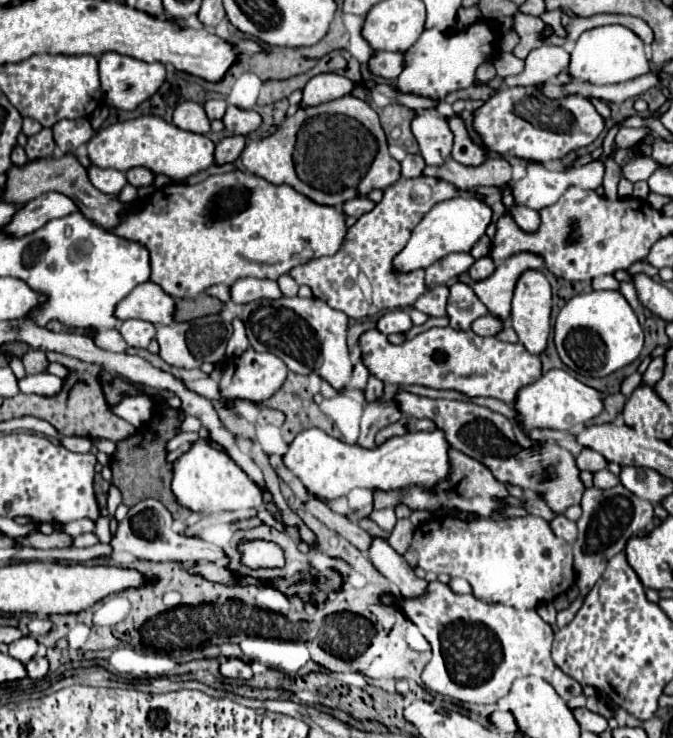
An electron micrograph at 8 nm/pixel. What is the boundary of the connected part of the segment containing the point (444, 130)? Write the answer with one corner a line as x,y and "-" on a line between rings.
422,111
412,119
412,133
426,165
444,165
452,153
454,133
436,111

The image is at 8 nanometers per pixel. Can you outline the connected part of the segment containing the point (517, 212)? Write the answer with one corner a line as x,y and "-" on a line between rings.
502,187
502,201
506,205
506,209
510,211
510,215
514,217
516,225
524,231
524,233
534,233
540,227
540,213
534,209
526,209
526,207
518,207
514,205
512,193
508,187

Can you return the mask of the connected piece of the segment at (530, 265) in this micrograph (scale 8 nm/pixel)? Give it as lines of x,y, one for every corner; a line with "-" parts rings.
530,251
516,253
506,261
502,261
492,277
474,283
474,293
480,297
480,301
488,307
492,315
496,315
500,321
506,321
510,317
510,301
516,279
526,269
544,269
544,267
546,265
540,255

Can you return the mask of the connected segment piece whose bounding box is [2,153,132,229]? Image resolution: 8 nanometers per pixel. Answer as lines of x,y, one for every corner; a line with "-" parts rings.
66,153
62,157
34,159
34,161
28,161
26,165
22,165
22,167
12,165
6,171
6,177
8,179
6,179
6,185
4,185
4,191
2,191
2,199
6,203
28,203
28,201
44,195
46,191
56,191
56,193
62,193
62,195
70,197
86,219
94,221
96,225
100,225
104,229
110,229
110,227
118,225
118,221
120,221
118,213
122,209
132,209
130,203
120,203
118,197
106,197
106,193
98,191
90,183
86,167
82,167
80,161
76,159
76,155
72,155
72,153

